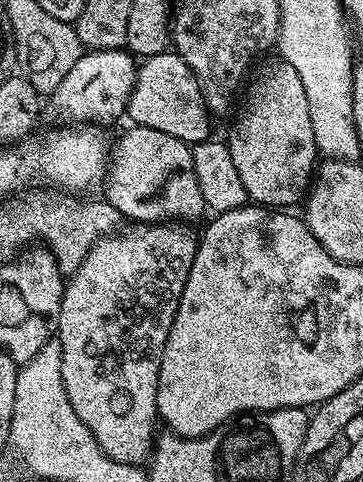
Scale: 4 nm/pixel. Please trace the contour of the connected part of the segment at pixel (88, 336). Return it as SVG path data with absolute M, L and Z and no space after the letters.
M130 223L121 231L115 231L105 237L101 237L88 251L88 255L80 263L76 273L69 274L62 290L62 302L60 303L60 319L56 340L62 352L62 378L64 379L64 391L68 391L68 403L72 403L72 411L92 431L96 443L107 453L113 461L141 466L149 458L150 450L154 447L156 432L154 424L159 424L158 416L158 372L164 355L166 340L170 338L174 316L180 303L180 295L184 291L184 283L188 283L188 271L192 271L192 259L198 250L200 240L197 232L193 233L191 226L186 223Z

